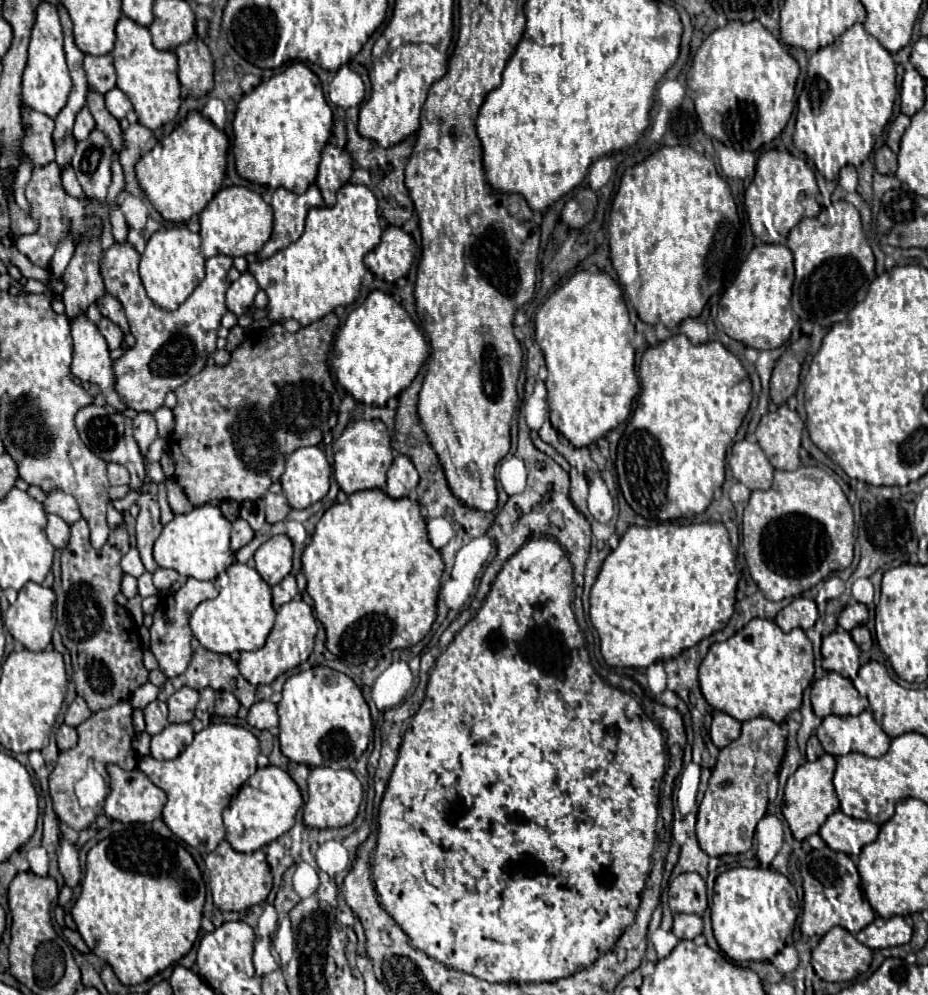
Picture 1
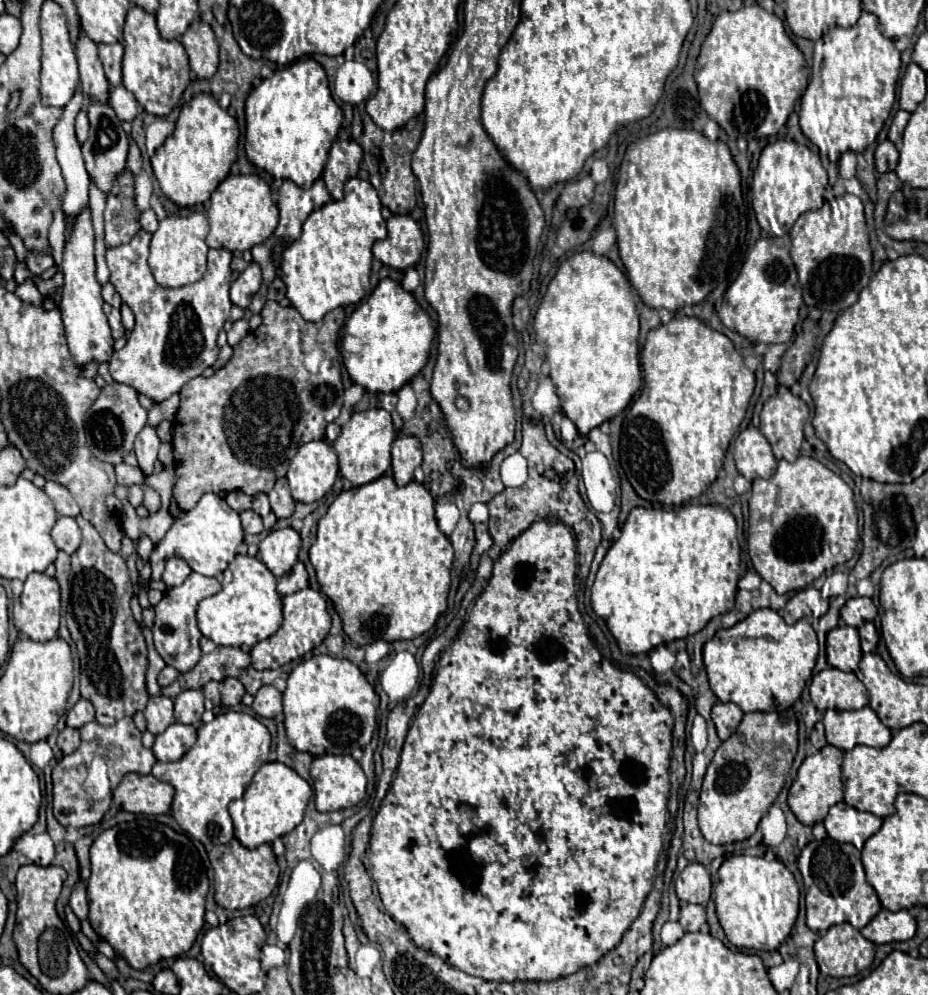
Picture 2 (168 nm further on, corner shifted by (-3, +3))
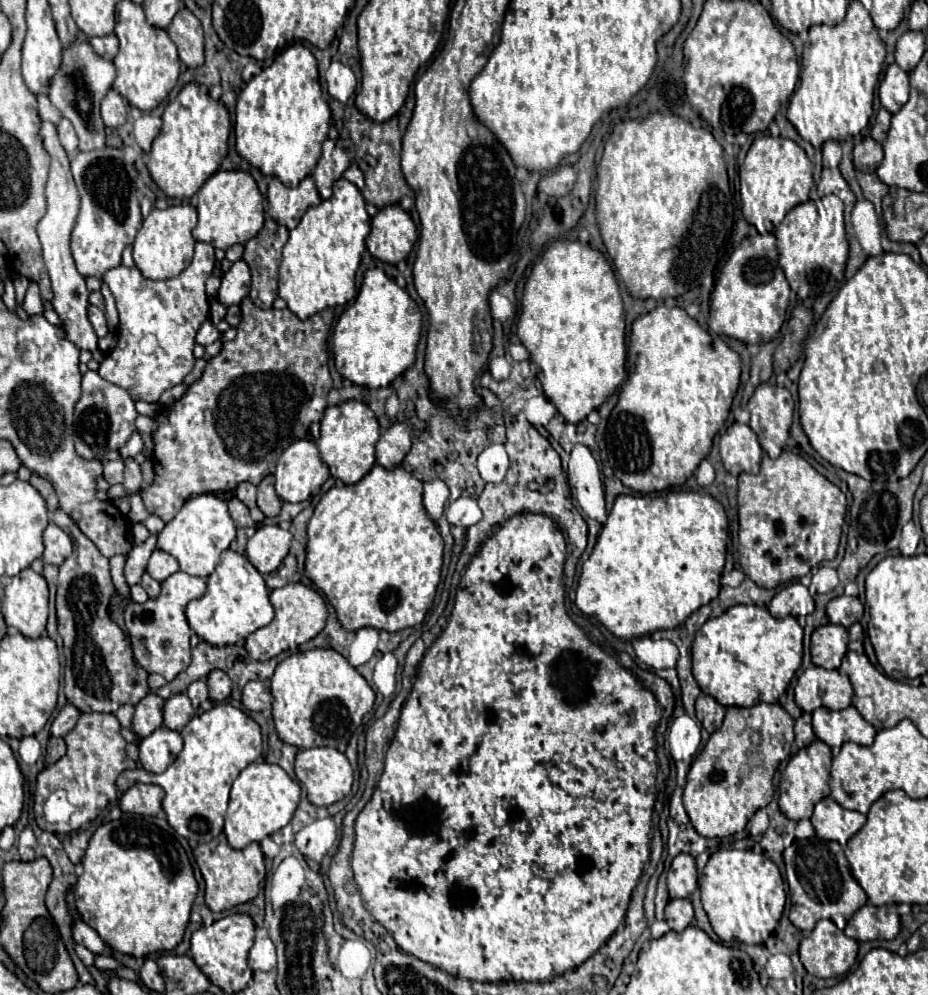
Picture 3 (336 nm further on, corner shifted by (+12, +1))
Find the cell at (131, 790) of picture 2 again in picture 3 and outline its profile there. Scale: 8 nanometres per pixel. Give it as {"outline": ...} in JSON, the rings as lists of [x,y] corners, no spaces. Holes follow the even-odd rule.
{"outline":[[[135,783],[131,785],[119,799],[119,807],[125,813],[137,813],[137,815],[157,815],[161,811],[161,799],[163,791],[157,785],[145,785]]]}

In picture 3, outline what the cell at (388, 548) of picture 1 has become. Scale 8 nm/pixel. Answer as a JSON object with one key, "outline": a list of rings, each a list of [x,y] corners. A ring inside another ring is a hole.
{"outline":[[[375,465],[359,483],[331,487],[317,503],[307,523],[305,575],[333,605],[343,629],[373,627],[395,633],[419,625],[433,605],[441,579],[443,539],[423,507],[423,483],[403,467],[393,471]]]}

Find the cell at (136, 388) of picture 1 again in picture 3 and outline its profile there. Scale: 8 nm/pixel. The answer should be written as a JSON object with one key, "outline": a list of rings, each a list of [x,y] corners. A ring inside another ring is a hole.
{"outline":[[[197,243],[191,265],[173,279],[151,281],[141,277],[141,271],[137,267],[125,267],[125,265],[105,271],[103,283],[109,285],[119,311],[119,341],[115,349],[111,349],[103,359],[103,363],[99,365],[99,375],[109,383],[115,383],[125,391],[129,391],[133,401],[147,401],[147,403],[157,403],[165,389],[181,383],[195,365],[193,357],[195,335],[209,315],[205,281],[211,275],[213,267],[215,267],[215,249],[209,243]]]}

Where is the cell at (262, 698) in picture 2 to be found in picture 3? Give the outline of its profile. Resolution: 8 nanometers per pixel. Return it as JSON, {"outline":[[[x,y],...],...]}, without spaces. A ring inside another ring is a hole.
{"outline":[[[249,681],[243,687],[241,703],[249,711],[269,711],[271,703],[273,703],[273,695],[271,695],[271,691],[261,681]]]}

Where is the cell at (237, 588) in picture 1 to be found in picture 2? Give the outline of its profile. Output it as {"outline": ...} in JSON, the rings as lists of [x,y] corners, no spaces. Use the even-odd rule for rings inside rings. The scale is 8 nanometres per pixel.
{"outline":[[[236,555],[224,572],[222,591],[202,599],[198,605],[198,627],[202,635],[224,647],[252,647],[274,635],[282,621],[282,597],[276,591],[276,577],[260,559],[250,555]]]}

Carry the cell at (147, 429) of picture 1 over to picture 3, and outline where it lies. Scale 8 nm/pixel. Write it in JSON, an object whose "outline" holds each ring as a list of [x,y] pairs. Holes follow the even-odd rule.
{"outline":[[[125,457],[123,463],[125,463],[125,483],[123,485],[125,485],[127,493],[139,491],[139,485],[141,485],[141,467],[139,467],[139,463],[133,457]]]}

